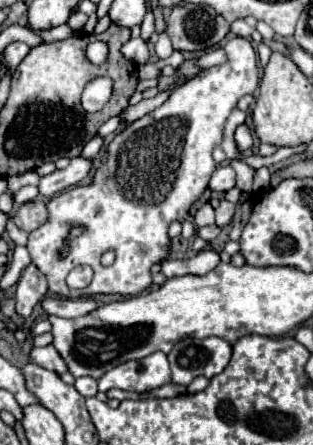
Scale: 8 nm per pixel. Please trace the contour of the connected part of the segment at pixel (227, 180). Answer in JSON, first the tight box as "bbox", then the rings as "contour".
{"bbox":[210,165,236,191],"contour":[[[220,165],[212,177],[210,177],[210,189],[212,191],[228,191],[236,183],[236,171],[230,165]]]}

